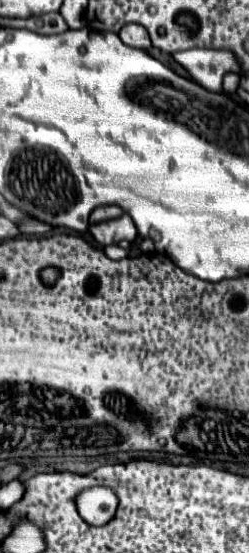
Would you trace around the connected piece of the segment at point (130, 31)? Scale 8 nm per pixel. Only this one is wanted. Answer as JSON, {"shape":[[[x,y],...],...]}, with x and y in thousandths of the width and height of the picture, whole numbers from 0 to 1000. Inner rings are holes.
{"shape":[[[518,42],[478,56],[478,67],[502,81],[542,85],[542,89],[598,89],[606,85],[606,71],[582,49],[550,45],[550,42]]]}

